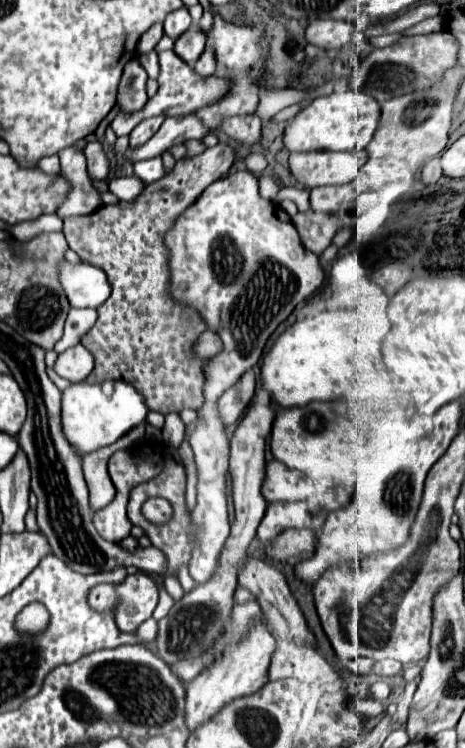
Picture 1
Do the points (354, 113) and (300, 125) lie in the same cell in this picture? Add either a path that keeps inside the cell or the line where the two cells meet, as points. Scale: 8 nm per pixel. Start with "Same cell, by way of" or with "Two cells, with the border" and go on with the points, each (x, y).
Same cell, by way of (327, 118)

